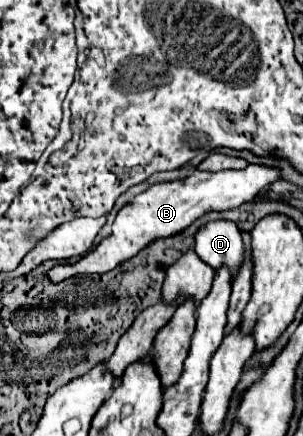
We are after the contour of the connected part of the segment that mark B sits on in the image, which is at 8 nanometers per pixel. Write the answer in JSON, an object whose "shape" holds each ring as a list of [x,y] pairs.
{"shape":[[[249,165],[243,171],[207,173],[207,171],[197,169],[183,181],[157,183],[119,209],[119,213],[113,221],[113,233],[109,237],[101,239],[93,251],[85,253],[77,263],[51,267],[47,271],[47,277],[51,283],[61,283],[61,281],[65,281],[69,277],[77,277],[77,275],[93,275],[93,273],[113,271],[117,265],[121,265],[123,261],[127,261],[127,259],[135,257],[139,251],[143,251],[149,243],[163,239],[163,237],[173,237],[173,235],[185,231],[193,221],[197,221],[205,213],[237,209],[241,203],[251,201],[265,185],[269,185],[277,179],[279,179],[277,169],[269,169],[263,165]]]}

